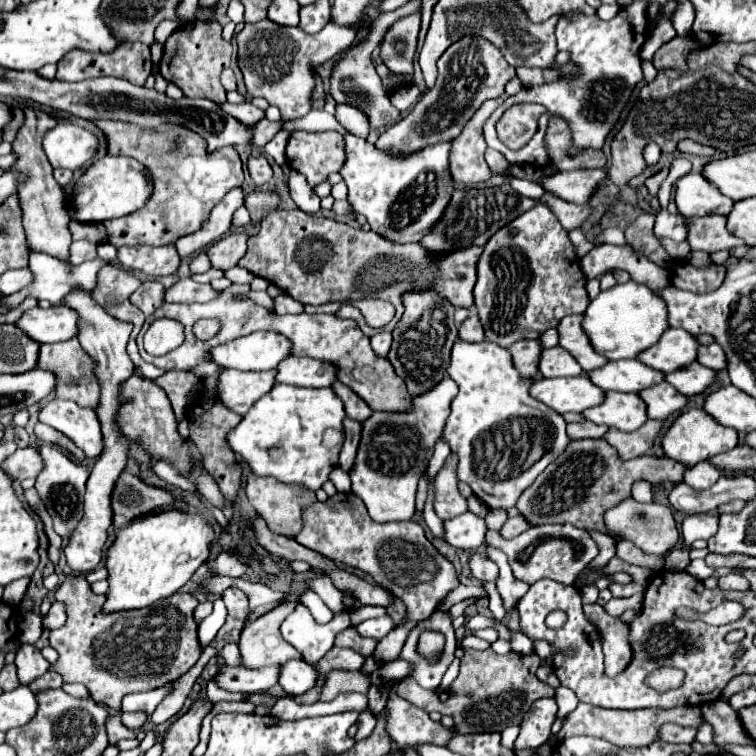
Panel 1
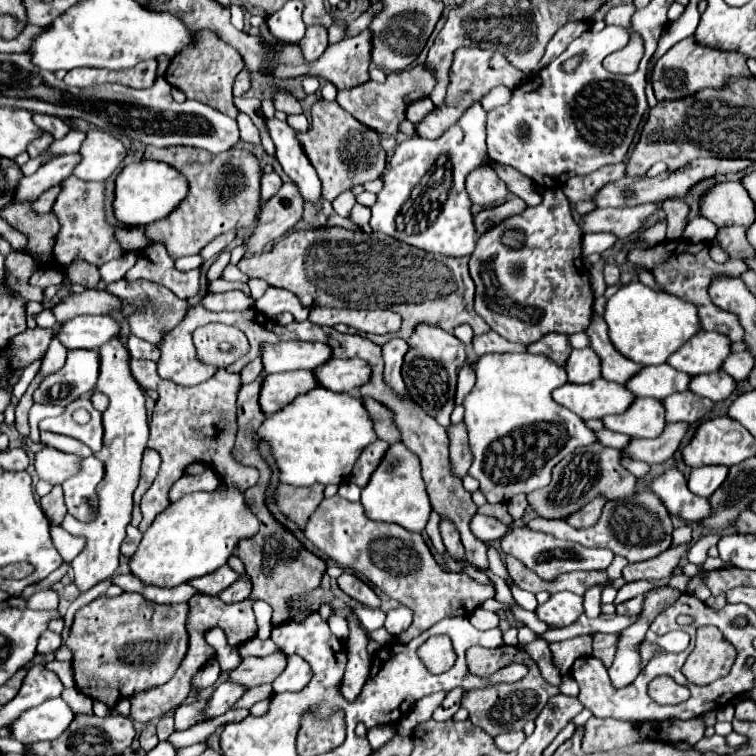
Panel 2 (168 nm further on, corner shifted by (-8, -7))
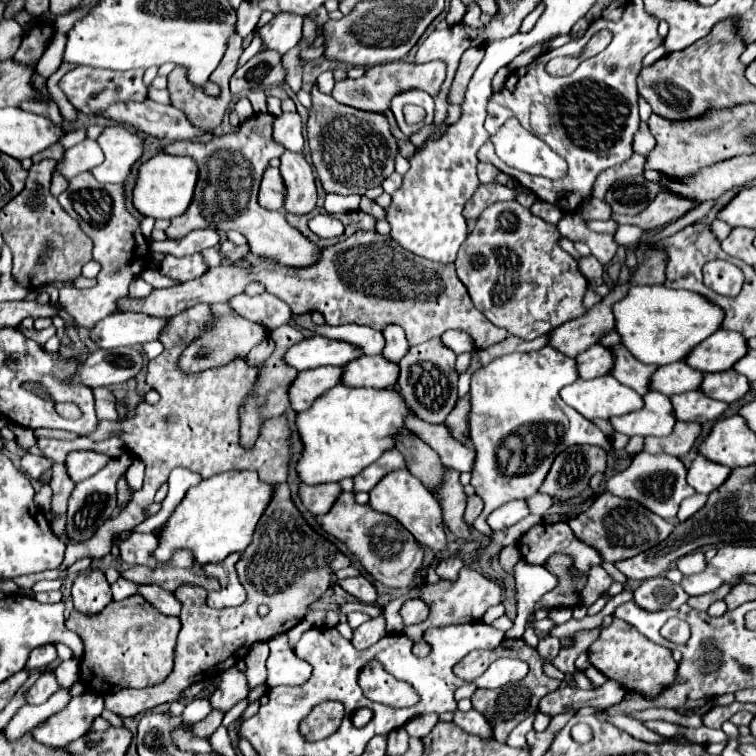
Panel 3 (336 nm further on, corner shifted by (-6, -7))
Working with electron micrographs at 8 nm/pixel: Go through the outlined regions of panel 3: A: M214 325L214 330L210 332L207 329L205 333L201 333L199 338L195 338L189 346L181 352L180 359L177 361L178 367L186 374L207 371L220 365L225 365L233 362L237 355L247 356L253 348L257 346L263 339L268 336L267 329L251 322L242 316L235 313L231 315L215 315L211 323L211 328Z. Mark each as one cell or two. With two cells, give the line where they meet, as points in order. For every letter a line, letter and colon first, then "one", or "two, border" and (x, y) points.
A: one

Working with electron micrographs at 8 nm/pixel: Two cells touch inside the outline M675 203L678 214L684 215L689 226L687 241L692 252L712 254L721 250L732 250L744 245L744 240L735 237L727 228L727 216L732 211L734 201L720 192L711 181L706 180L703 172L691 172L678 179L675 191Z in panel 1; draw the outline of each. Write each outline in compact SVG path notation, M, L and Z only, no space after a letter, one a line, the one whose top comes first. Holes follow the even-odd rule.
M702 171L691 172L678 179L675 192L678 214L686 218L712 214L728 216L735 203L711 181L706 180Z
M705 215L704 217L689 217L687 241L692 252L712 254L721 250L732 250L744 245L744 240L735 237L727 228L727 216Z

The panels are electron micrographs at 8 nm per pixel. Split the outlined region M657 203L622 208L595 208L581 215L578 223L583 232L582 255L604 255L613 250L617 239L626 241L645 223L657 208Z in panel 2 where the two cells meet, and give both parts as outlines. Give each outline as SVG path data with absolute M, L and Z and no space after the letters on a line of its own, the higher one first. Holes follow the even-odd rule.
M657 203L622 208L595 208L586 215L581 215L578 223L583 235L588 233L609 232L617 239L626 241L645 223L657 208Z
M609 232L588 233L583 235L582 255L586 257L590 254L597 253L604 255L608 250L613 250L613 245L617 241L617 236L609 234Z

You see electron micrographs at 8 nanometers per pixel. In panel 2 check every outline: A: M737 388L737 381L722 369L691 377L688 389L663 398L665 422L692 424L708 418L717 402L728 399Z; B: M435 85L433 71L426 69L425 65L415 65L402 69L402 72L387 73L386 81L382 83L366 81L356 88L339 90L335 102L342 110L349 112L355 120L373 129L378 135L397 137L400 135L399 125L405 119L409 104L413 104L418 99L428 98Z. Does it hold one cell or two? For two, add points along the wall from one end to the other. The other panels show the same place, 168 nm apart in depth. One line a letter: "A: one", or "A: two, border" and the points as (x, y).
A: two, border (687, 390), (702, 397), (707, 397), (714, 403)
B: one

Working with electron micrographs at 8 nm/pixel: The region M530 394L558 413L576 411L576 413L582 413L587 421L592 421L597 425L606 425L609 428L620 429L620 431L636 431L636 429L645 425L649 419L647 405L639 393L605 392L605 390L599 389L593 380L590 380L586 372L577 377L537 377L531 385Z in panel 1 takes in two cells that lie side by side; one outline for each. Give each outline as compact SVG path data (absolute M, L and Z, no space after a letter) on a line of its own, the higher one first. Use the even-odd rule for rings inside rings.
M586 372L577 377L537 377L530 394L558 413L582 413L600 405L606 396L605 390L599 389Z
M606 392L604 402L583 410L582 415L597 425L627 432L636 431L649 419L645 401L634 392Z

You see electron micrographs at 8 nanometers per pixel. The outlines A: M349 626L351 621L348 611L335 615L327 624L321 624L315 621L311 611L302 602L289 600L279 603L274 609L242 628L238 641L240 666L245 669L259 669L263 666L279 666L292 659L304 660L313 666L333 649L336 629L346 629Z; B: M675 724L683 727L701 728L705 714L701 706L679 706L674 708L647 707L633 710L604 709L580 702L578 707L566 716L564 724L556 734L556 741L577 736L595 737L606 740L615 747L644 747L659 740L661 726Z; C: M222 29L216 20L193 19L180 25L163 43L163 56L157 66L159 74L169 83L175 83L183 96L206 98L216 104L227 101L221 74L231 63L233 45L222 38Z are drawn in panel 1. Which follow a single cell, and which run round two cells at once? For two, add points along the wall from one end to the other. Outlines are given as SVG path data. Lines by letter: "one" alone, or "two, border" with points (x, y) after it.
A: two, border (297, 603), (281, 621), (278, 632), (295, 648), (302, 659)
B: one
C: one

